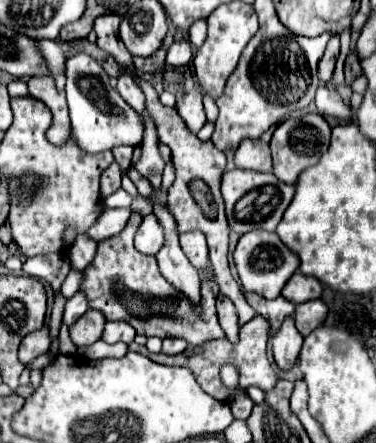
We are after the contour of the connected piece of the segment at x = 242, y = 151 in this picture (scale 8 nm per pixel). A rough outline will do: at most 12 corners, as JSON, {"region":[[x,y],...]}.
{"region":[[246,138],[236,150],[238,168],[270,172],[270,146]]}

